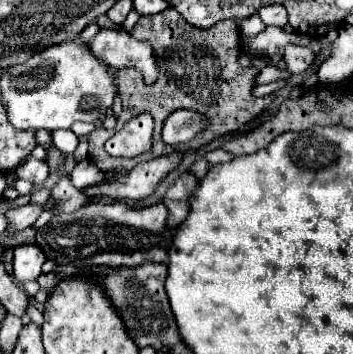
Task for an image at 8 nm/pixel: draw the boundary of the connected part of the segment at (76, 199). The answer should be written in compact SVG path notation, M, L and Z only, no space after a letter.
M62 175L58 179L58 183L52 189L52 197L56 201L56 207L54 207L56 213L72 213L72 211L78 211L78 209L86 207L88 203L96 201L96 198L86 197L82 191L78 191L72 185L68 175Z

